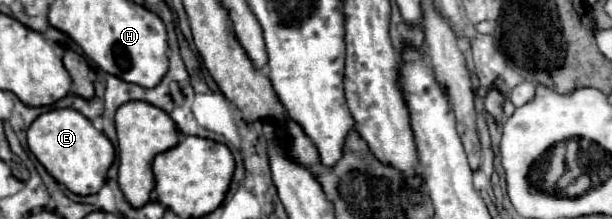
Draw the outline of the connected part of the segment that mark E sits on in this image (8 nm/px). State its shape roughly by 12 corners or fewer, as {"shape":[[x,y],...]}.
{"shape":[[74,109],[30,125],[28,149],[60,185],[96,193],[108,137]]}

